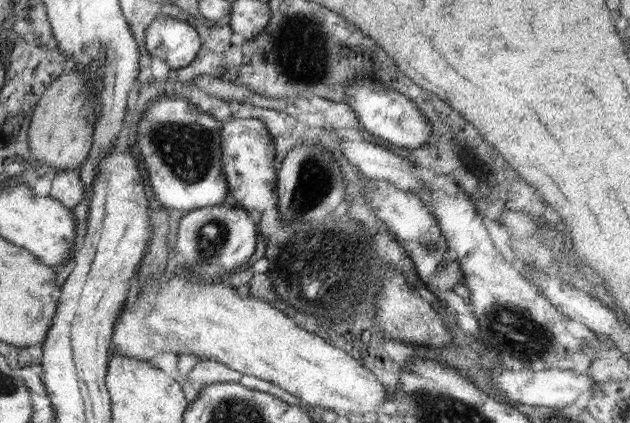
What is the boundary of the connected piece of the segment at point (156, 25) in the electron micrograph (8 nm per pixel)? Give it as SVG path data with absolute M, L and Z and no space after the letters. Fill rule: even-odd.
M172 16L152 20L145 29L144 45L148 54L164 60L171 69L188 66L202 46L196 28Z

